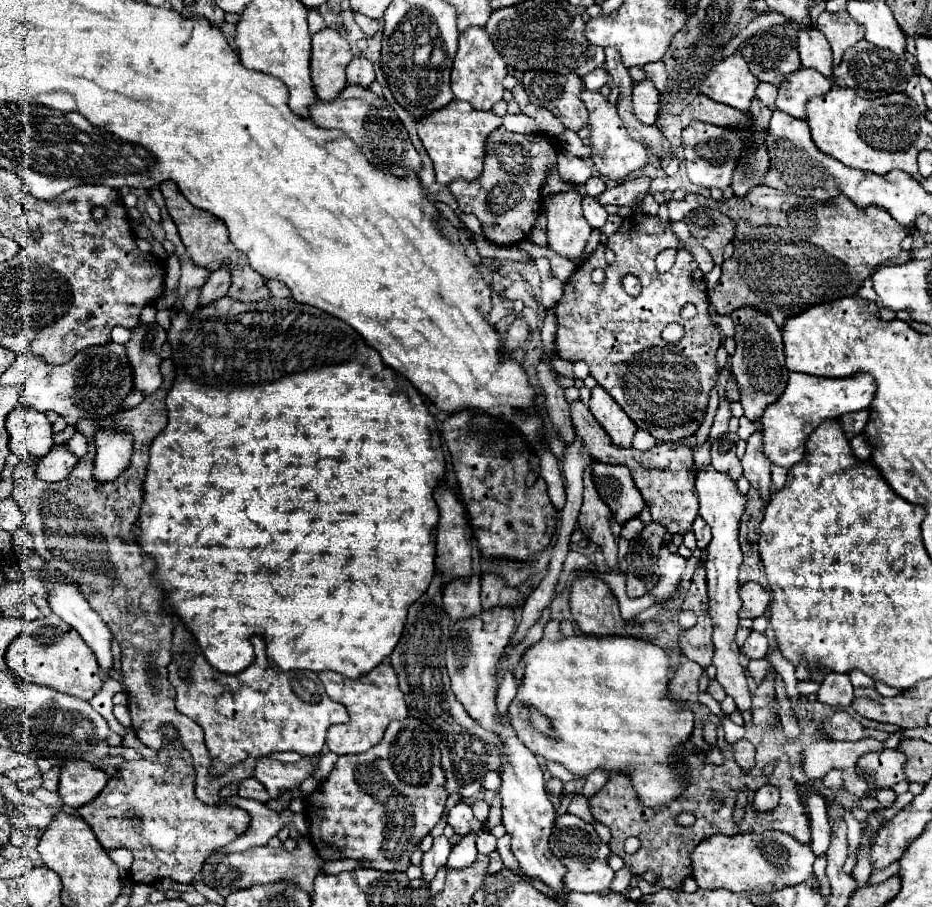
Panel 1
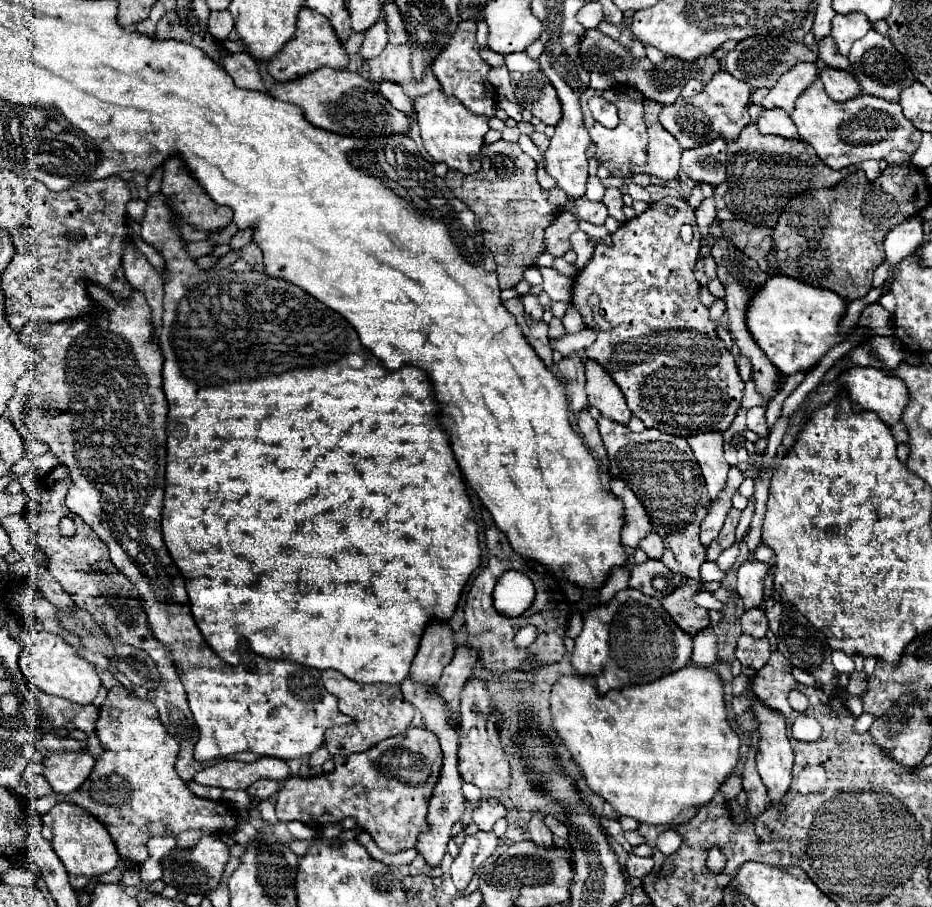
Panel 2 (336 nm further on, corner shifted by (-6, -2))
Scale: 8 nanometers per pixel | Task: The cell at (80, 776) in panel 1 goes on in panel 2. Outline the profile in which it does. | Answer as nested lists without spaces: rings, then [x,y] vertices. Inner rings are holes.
[[[53,752],[43,756],[43,766],[43,776],[51,784],[53,792],[69,794],[89,778],[95,758],[89,752]]]

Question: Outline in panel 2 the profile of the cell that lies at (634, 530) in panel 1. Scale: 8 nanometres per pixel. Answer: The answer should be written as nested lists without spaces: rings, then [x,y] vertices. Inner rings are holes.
[[[651,532],[649,536],[645,536],[641,542],[639,542],[639,548],[647,552],[649,558],[661,558],[663,556],[663,540],[657,532]]]

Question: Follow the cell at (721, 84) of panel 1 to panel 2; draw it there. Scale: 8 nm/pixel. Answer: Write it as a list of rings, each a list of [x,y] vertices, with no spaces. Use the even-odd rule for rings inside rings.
[[[721,70],[711,78],[711,82],[699,94],[691,98],[679,96],[675,104],[665,106],[661,110],[659,122],[667,132],[671,132],[679,140],[679,144],[685,150],[709,144],[715,138],[737,140],[739,132],[751,122],[747,110],[751,102],[751,92],[753,88],[749,84],[743,84],[741,80],[733,78],[729,72]]]

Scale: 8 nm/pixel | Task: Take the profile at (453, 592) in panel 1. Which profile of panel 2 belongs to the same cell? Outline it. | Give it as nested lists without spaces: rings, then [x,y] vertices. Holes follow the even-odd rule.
[[[467,646],[457,648],[451,664],[443,670],[443,676],[439,680],[437,692],[447,702],[447,706],[451,708],[451,722],[453,724],[459,722],[461,690],[463,690],[465,682],[469,680],[475,666],[477,666],[477,652],[467,648]]]

